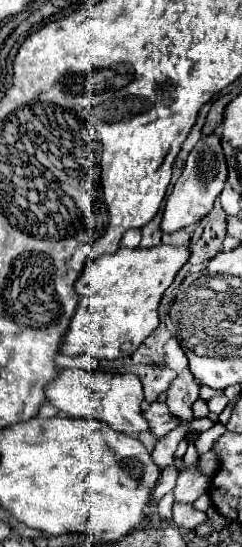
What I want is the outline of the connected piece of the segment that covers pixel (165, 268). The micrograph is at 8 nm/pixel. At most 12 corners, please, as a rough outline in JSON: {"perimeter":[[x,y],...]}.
{"perimeter":[[181,245],[121,247],[75,283],[61,353],[131,355],[187,263]]}

